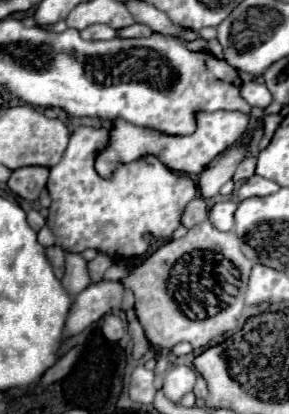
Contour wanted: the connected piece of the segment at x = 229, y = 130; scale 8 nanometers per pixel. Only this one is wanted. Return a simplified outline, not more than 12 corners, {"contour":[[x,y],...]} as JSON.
{"contour":[[199,114],[191,136],[113,122],[95,168],[109,178],[121,162],[155,154],[167,168],[199,174],[249,118]]}

